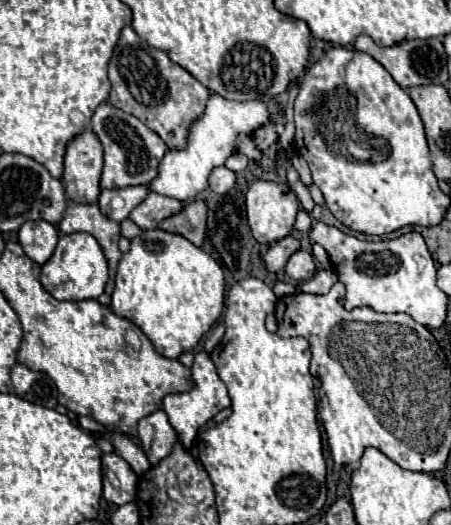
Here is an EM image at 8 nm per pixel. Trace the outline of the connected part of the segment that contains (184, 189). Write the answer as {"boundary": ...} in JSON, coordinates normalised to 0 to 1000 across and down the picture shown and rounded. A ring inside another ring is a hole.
{"boundary":[[[470,179],[457,194],[452,217],[426,232],[417,270],[408,282],[373,282],[364,301],[355,305],[350,335],[328,347],[328,366],[350,366],[364,373],[381,373],[399,385],[417,385],[435,377],[448,362],[461,358],[461,331],[470,320],[497,316],[501,301],[523,290],[523,263],[528,255],[559,259],[581,236],[594,232],[594,202],[581,190],[550,190],[550,194],[523,194],[501,190],[488,179]]]}

